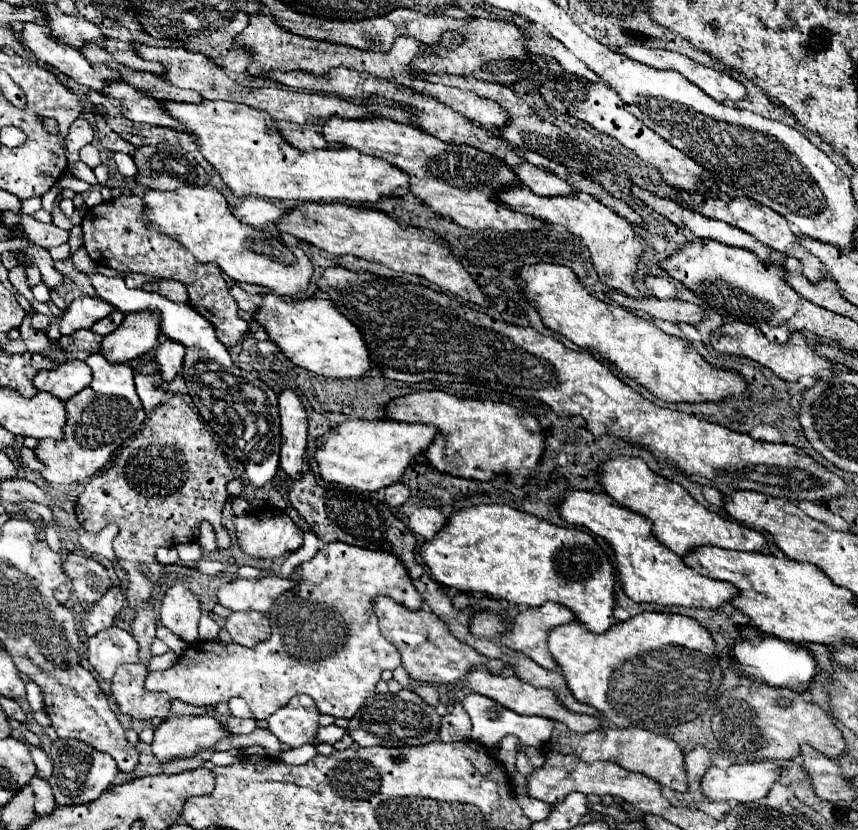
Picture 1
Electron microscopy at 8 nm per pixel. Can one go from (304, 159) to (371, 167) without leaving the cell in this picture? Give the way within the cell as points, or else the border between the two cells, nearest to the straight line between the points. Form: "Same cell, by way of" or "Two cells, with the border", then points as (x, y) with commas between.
Same cell, by way of (332, 168)

